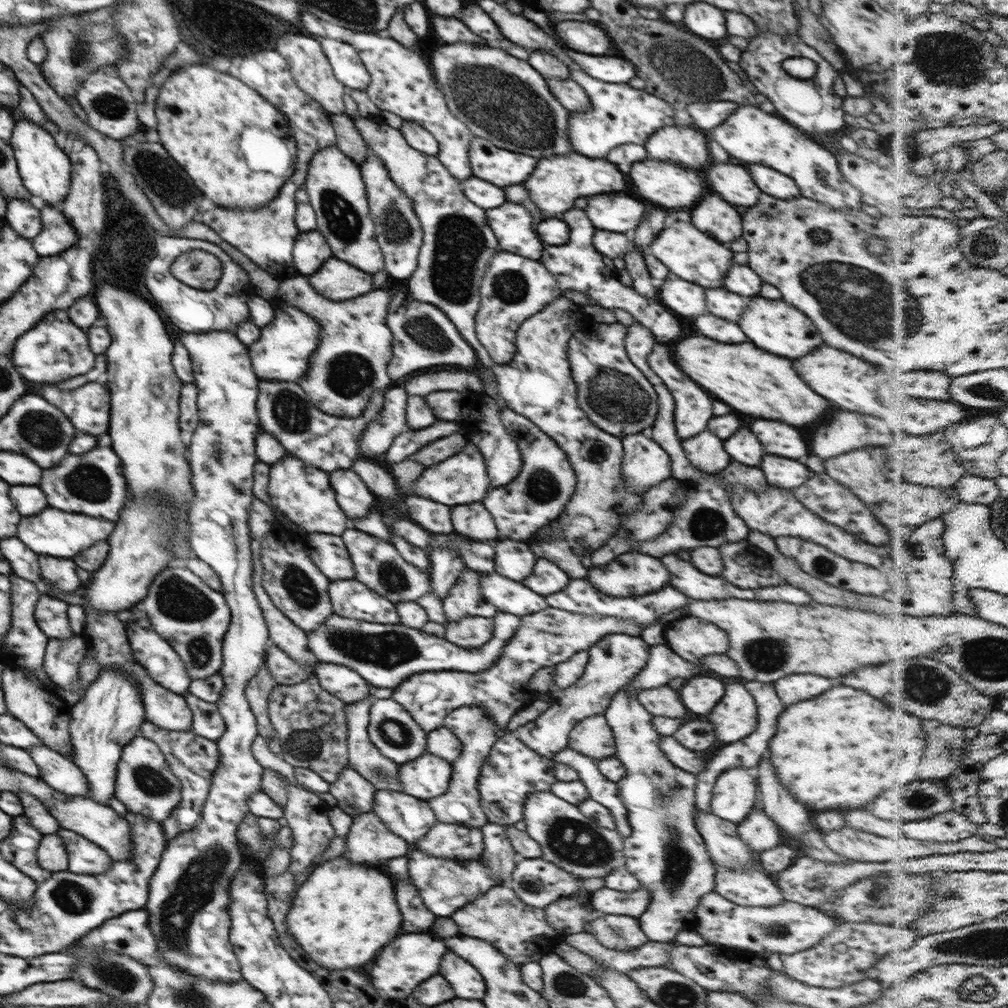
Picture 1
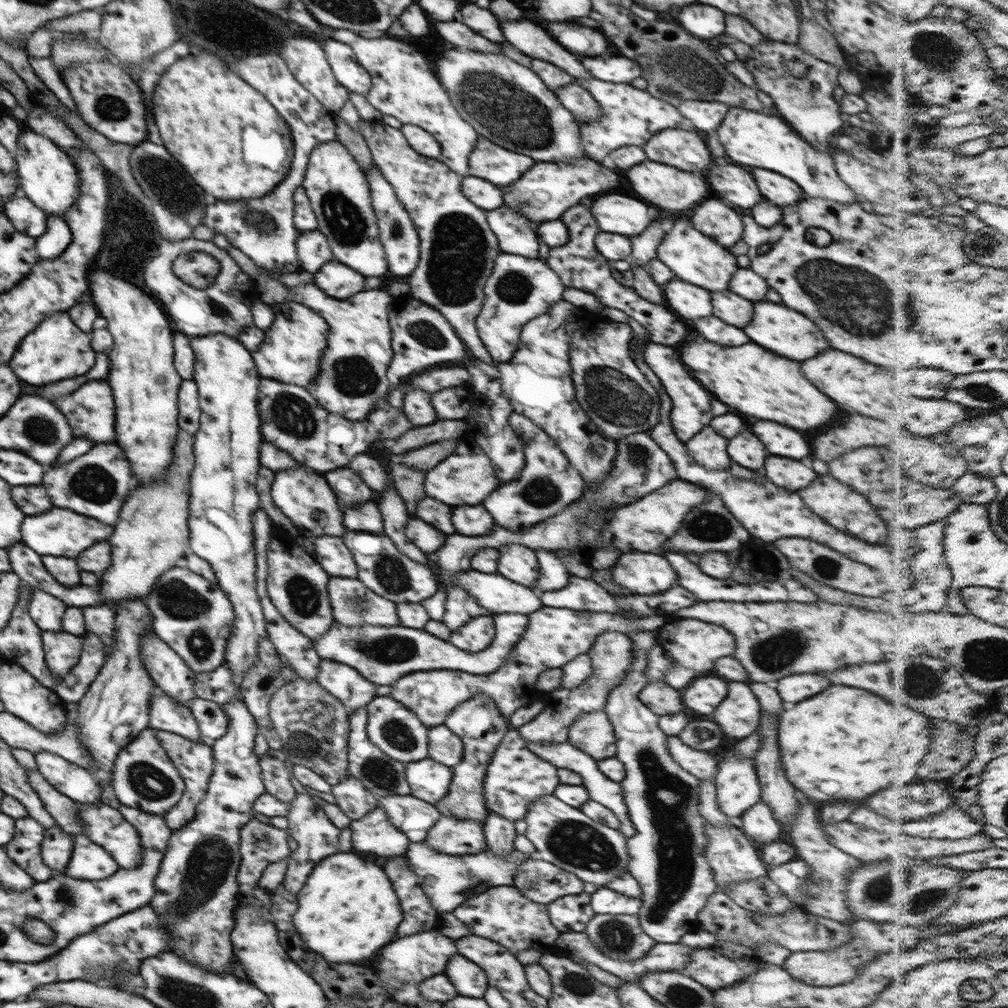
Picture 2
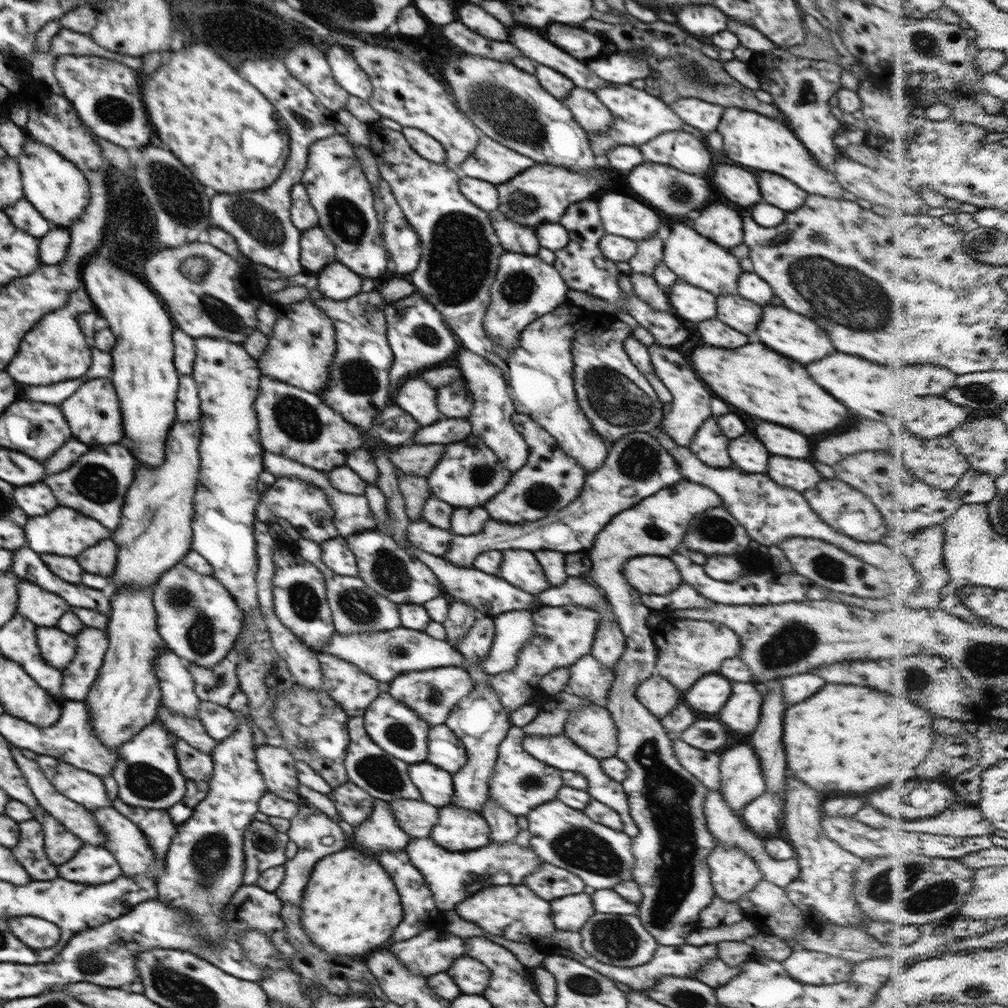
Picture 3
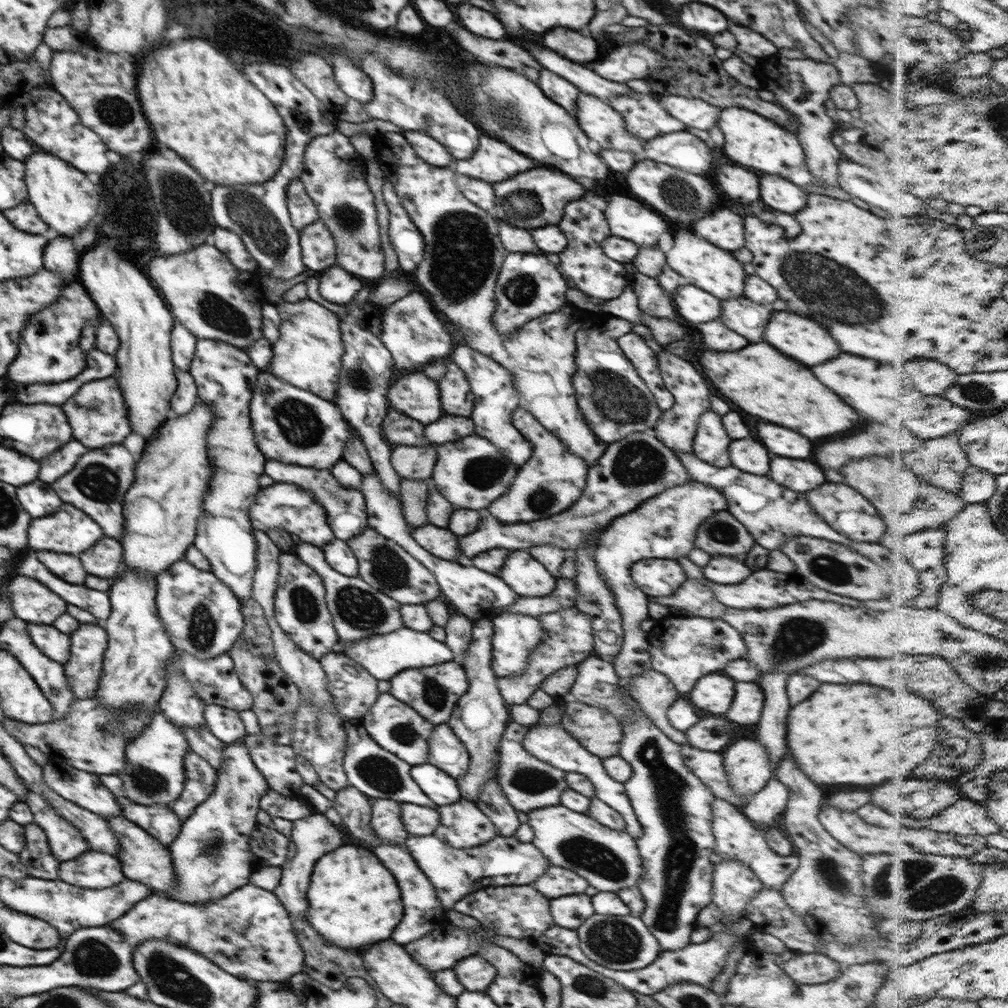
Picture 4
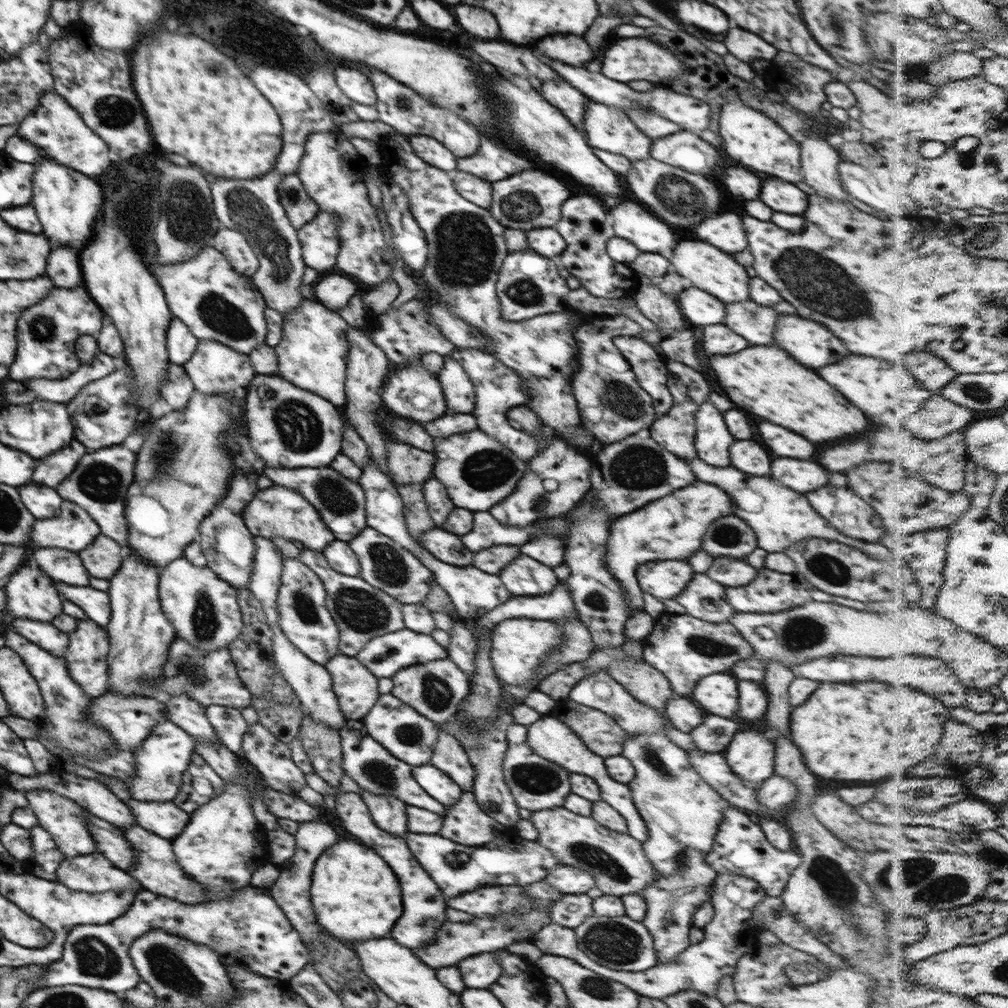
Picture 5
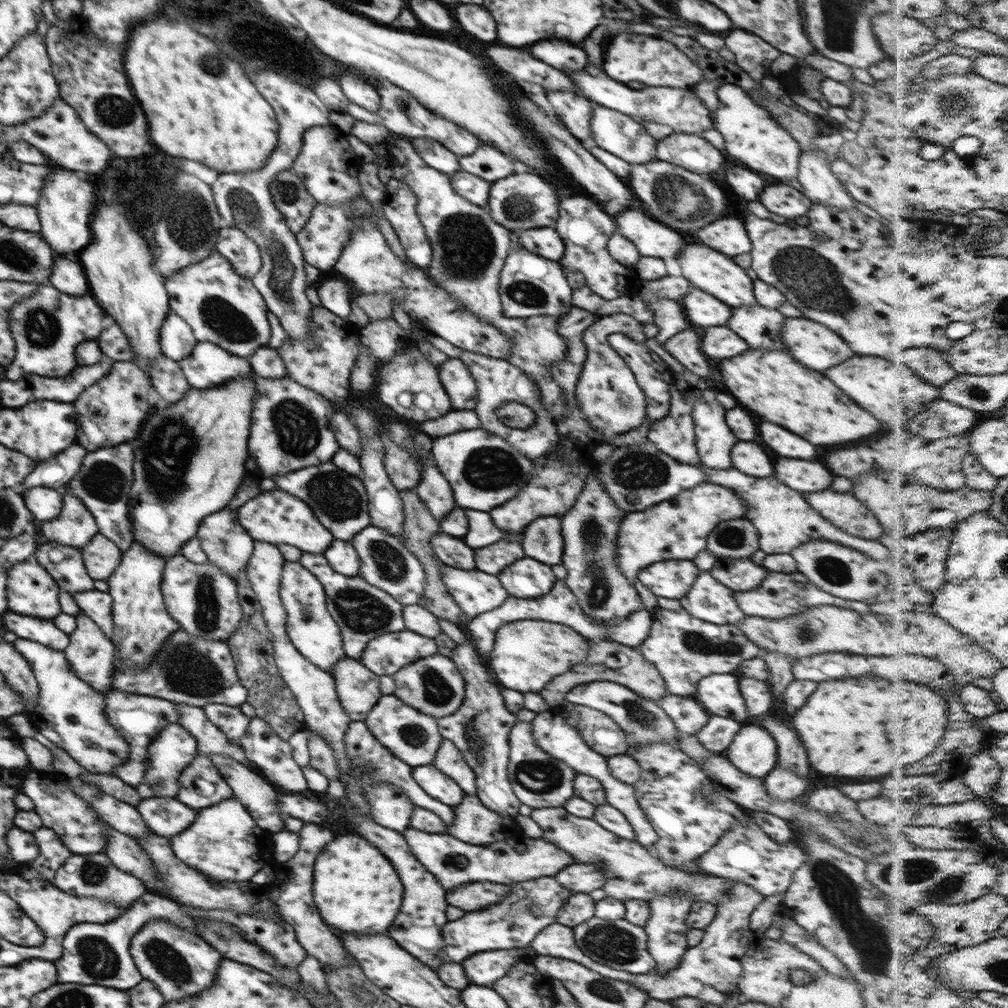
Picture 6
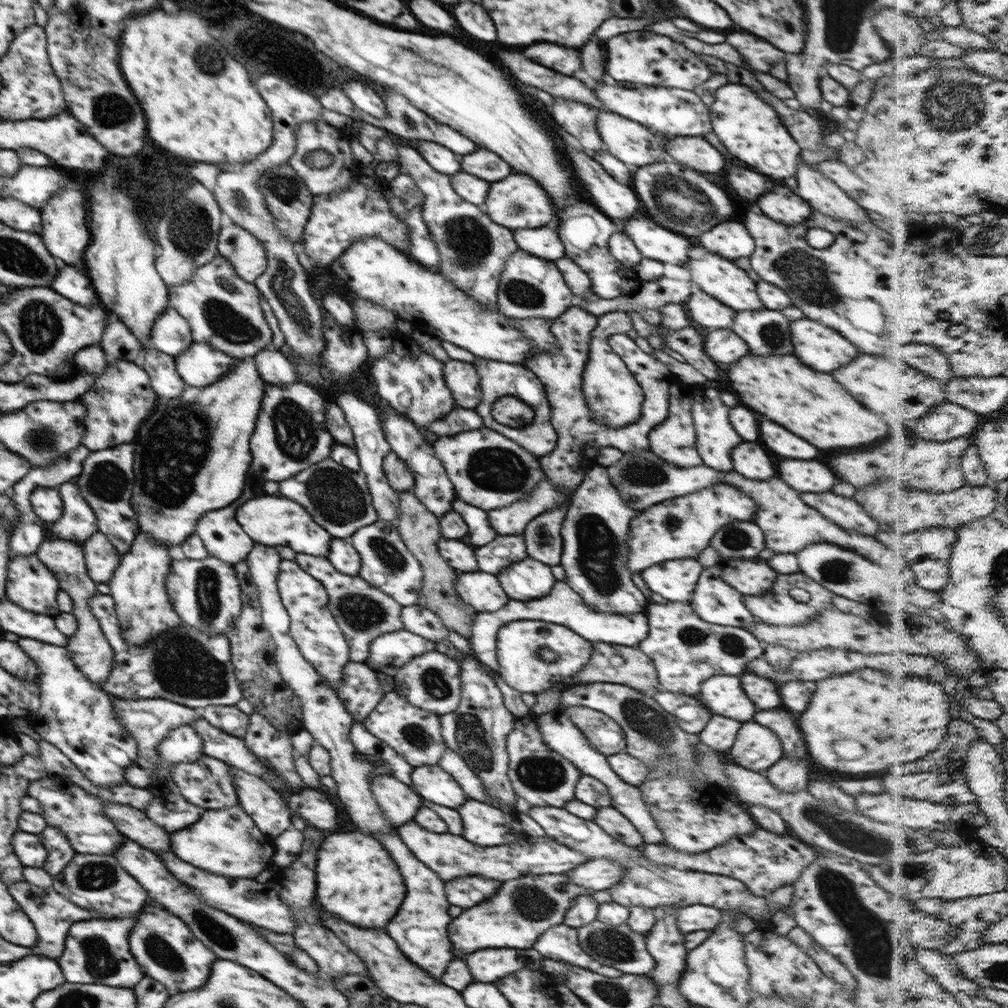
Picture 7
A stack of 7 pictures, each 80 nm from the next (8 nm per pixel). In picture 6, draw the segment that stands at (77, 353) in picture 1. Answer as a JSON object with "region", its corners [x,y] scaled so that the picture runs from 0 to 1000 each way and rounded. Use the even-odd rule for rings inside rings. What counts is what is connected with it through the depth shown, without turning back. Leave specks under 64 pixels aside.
{"region":[[[51,282],[39,283],[24,300],[17,300],[8,310],[10,327],[16,337],[16,355],[6,369],[6,377],[20,377],[26,371],[38,371],[48,375],[63,375],[75,365],[73,357],[75,343],[79,339],[96,338],[101,330],[102,306],[91,292],[71,296],[58,290]]]}

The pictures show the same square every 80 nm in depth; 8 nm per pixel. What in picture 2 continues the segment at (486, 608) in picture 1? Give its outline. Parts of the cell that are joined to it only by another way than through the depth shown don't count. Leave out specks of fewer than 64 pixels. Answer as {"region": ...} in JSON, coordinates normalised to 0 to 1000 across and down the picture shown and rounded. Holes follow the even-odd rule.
{"region":[[[448,580],[441,584],[443,588],[441,608],[438,617],[448,627],[462,619],[467,613],[484,611],[488,608],[472,599],[472,595],[466,588],[456,580]]]}

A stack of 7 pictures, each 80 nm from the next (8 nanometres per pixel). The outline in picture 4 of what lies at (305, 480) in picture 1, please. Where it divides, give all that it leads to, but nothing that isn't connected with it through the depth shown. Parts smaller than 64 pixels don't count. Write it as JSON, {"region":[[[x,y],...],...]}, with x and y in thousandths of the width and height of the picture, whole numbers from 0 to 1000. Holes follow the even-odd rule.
{"region":[[[276,479],[258,486],[252,500],[247,504],[247,515],[252,526],[265,528],[268,524],[281,524],[296,538],[305,538],[319,544],[332,535],[327,524],[323,505],[314,499],[309,488],[296,484],[294,480]]]}

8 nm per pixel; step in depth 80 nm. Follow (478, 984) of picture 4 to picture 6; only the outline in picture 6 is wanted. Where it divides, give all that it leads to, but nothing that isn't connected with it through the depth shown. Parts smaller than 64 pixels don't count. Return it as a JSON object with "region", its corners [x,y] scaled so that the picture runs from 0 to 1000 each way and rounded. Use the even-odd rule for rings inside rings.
{"region":[[[515,941],[508,942],[488,942],[488,944],[478,944],[470,946],[468,950],[462,950],[458,954],[465,976],[476,976],[484,978],[498,970],[511,954],[518,953],[524,956],[530,956],[530,948],[533,946],[524,946]]]}

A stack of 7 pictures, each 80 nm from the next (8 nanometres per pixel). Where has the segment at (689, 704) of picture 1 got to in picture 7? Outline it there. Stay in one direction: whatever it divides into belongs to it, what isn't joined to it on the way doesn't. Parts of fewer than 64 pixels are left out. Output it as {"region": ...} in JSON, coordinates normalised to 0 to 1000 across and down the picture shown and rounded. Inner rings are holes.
{"region":[[[710,670],[696,677],[692,688],[702,704],[732,716],[746,714],[750,702],[734,683],[732,671]]]}

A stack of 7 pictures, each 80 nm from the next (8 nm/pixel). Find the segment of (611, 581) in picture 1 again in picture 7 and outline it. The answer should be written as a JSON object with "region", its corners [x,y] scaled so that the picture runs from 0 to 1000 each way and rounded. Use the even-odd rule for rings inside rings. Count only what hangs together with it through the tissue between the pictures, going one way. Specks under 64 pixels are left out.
{"region":[[[678,554],[645,562],[637,567],[643,583],[666,597],[684,598],[696,565],[689,554]]]}

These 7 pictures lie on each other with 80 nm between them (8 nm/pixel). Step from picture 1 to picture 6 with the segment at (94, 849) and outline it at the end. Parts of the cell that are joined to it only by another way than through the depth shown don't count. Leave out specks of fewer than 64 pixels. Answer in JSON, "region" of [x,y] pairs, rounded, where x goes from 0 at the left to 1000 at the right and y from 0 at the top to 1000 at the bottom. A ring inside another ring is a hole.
{"region":[[[73,847],[56,865],[54,879],[64,886],[75,888],[76,890],[93,890],[101,894],[113,896],[119,903],[131,899],[132,895],[138,893],[146,884],[143,876],[137,871],[115,861],[113,856],[105,847]]]}

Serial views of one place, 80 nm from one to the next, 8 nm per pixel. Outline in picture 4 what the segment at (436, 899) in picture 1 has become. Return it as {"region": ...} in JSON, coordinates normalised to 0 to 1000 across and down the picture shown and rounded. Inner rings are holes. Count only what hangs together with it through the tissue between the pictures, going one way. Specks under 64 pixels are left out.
{"region":[[[407,828],[402,836],[403,841],[417,859],[417,863],[425,869],[429,879],[433,879],[433,887],[438,895],[438,901],[450,901],[454,893],[476,883],[476,879],[527,878],[546,861],[546,855],[536,847],[536,843],[527,836],[518,836],[511,829],[496,830],[468,841],[450,841],[440,836],[432,828]]]}

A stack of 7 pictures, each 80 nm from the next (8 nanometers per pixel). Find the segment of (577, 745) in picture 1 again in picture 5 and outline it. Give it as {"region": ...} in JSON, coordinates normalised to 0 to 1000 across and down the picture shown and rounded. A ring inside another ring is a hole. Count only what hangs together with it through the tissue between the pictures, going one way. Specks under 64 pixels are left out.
{"region":[[[563,693],[554,700],[549,709],[574,730],[583,744],[598,753],[616,748],[623,728],[604,708]]]}

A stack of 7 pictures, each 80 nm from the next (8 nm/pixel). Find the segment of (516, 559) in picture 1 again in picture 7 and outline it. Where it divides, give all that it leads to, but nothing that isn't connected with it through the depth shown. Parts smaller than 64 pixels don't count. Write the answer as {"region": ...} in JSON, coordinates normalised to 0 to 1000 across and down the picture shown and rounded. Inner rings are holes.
{"region":[[[524,553],[498,564],[494,575],[506,594],[524,597],[538,593],[550,583],[553,575],[546,563]]]}

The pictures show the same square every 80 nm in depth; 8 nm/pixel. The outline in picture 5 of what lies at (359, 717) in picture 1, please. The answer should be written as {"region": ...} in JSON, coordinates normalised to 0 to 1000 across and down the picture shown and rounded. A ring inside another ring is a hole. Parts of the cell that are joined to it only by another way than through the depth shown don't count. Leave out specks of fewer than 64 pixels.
{"region":[[[344,713],[336,724],[340,744],[340,764],[359,784],[367,788],[392,790],[403,799],[421,802],[437,810],[442,808],[442,800],[429,792],[410,771],[410,760],[393,752],[385,746],[372,732],[369,732],[362,723],[359,714]]]}

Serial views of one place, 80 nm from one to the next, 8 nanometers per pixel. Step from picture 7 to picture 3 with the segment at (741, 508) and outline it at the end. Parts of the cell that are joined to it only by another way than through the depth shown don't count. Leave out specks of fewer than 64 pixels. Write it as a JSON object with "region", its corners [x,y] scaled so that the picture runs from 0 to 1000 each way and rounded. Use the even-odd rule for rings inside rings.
{"region":[[[681,476],[672,478],[669,482],[659,483],[651,490],[638,494],[628,503],[610,510],[599,522],[599,526],[591,530],[587,544],[581,548],[584,556],[587,554],[585,558],[589,560],[584,570],[590,579],[599,585],[604,599],[607,599],[608,608],[621,636],[619,649],[610,661],[610,674],[603,685],[600,701],[605,705],[612,722],[614,737],[610,749],[616,752],[624,762],[624,769],[616,776],[616,779],[623,793],[625,809],[634,822],[633,829],[627,833],[626,840],[630,851],[627,868],[638,887],[632,908],[654,938],[681,938],[680,931],[694,920],[694,904],[698,903],[709,890],[701,849],[710,839],[710,833],[703,825],[700,809],[698,809],[701,782],[673,756],[668,743],[669,734],[664,731],[654,712],[647,708],[634,695],[634,692],[631,692],[631,684],[639,675],[651,668],[650,657],[653,651],[646,624],[641,619],[647,605],[635,599],[635,589],[631,589],[631,585],[627,585],[623,577],[619,575],[617,560],[629,552],[665,552],[667,549],[677,548],[675,540],[687,514],[697,509],[698,506],[716,502],[716,500],[714,491],[700,482]]]}

